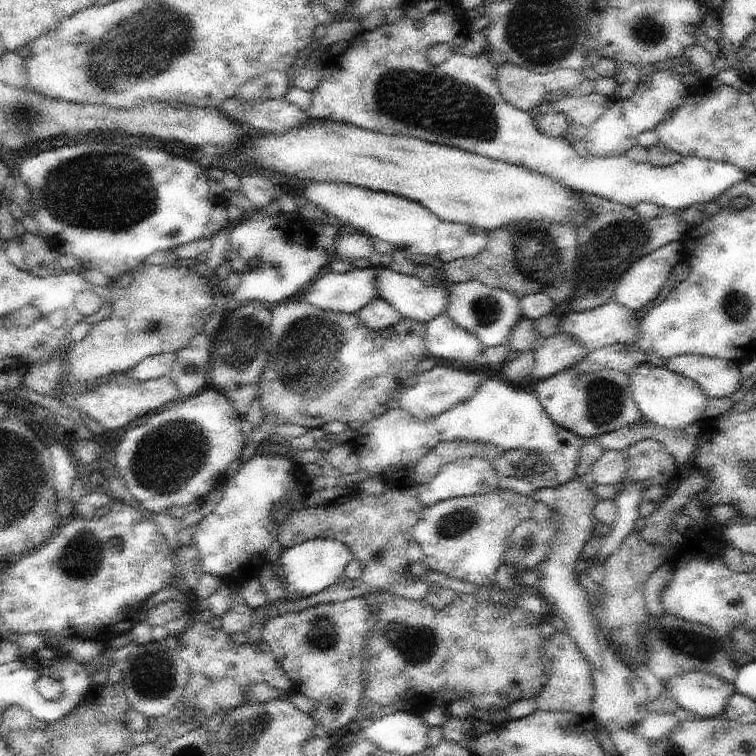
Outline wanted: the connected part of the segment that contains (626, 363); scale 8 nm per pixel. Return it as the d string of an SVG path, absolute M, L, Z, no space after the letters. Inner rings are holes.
M614 343L590 351L584 360L573 366L573 369L583 375L602 369L614 369L628 375L636 367L648 363L647 356L638 345Z

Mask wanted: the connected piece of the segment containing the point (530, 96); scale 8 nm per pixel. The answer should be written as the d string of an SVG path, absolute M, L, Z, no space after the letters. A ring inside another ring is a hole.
M510 61L500 66L497 81L504 98L520 110L529 113L549 100L549 94L556 90L577 91L584 82L583 68L556 69L549 73L533 73Z

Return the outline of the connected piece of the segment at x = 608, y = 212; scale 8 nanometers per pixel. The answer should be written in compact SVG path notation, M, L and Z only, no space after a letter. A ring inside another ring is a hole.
M580 193L579 198L585 201L589 209L588 218L575 226L578 232L578 256L575 270L578 272L574 296L567 303L556 305L546 316L534 320L535 329L548 338L559 331L561 317L568 313L581 313L603 305L614 303L617 282L621 276L637 261L647 254L653 253L664 245L681 241L689 229L688 224L680 217L680 212L663 208L653 219L645 219L634 207L618 201L602 198L598 195Z

